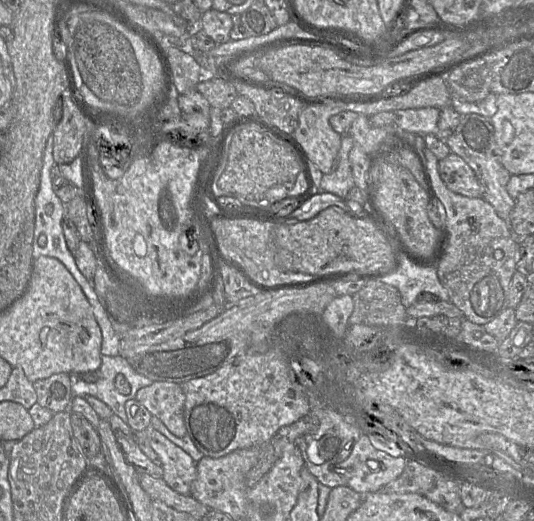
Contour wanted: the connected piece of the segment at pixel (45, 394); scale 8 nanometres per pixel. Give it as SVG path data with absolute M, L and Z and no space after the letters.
M69 373L53 374L34 383L37 403L54 414L71 408L72 388Z

